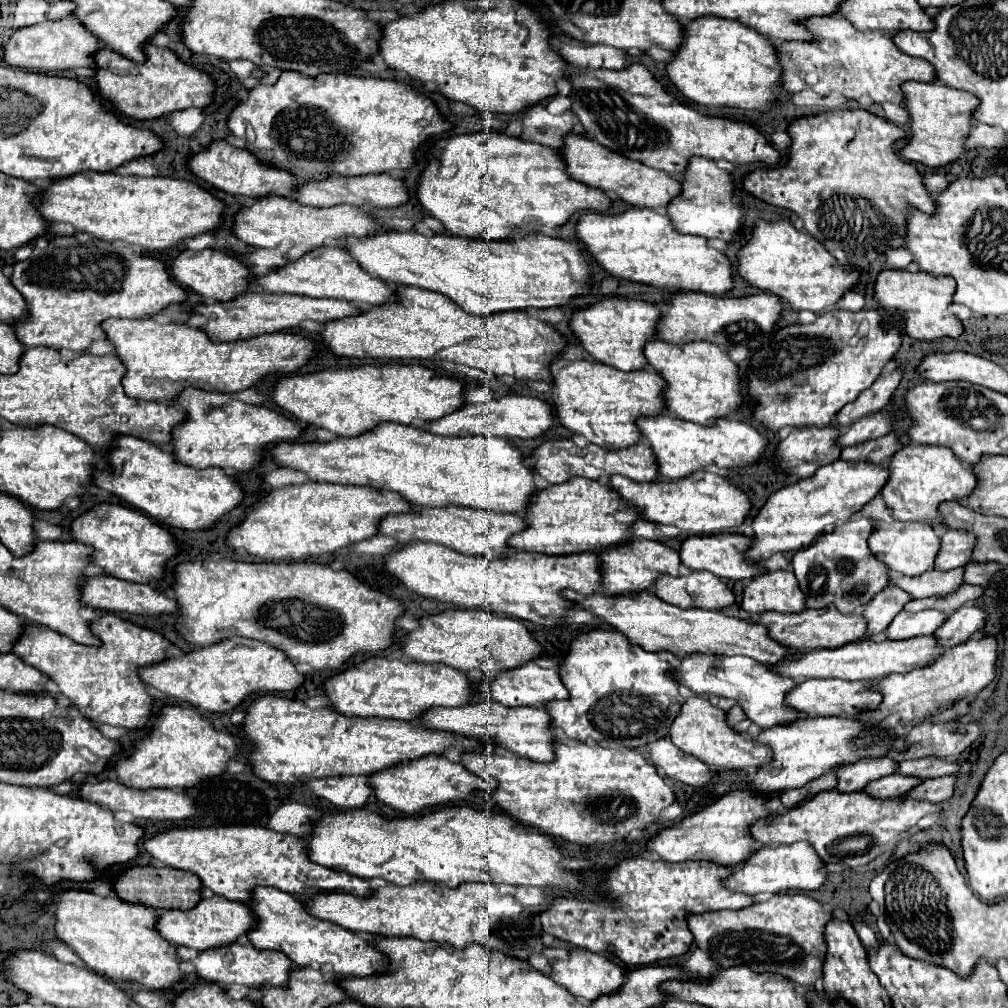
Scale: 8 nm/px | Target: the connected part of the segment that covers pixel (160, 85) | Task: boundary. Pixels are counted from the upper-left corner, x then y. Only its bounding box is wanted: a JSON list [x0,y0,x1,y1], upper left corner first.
[96,45,214,119]

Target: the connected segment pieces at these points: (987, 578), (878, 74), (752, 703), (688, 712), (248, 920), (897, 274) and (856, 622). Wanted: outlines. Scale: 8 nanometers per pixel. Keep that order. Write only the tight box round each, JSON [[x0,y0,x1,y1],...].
[[964,563,1004,587],[778,15,936,103],[674,655,800,729],[670,697,772,771],[158,895,258,951],[874,269,964,339],[758,605,868,649]]

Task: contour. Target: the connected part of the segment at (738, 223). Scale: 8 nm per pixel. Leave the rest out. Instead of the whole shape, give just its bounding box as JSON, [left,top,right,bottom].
[666,157,742,243]

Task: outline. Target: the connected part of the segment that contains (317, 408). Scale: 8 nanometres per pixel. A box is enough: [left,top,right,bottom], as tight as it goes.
[274,365,464,437]

